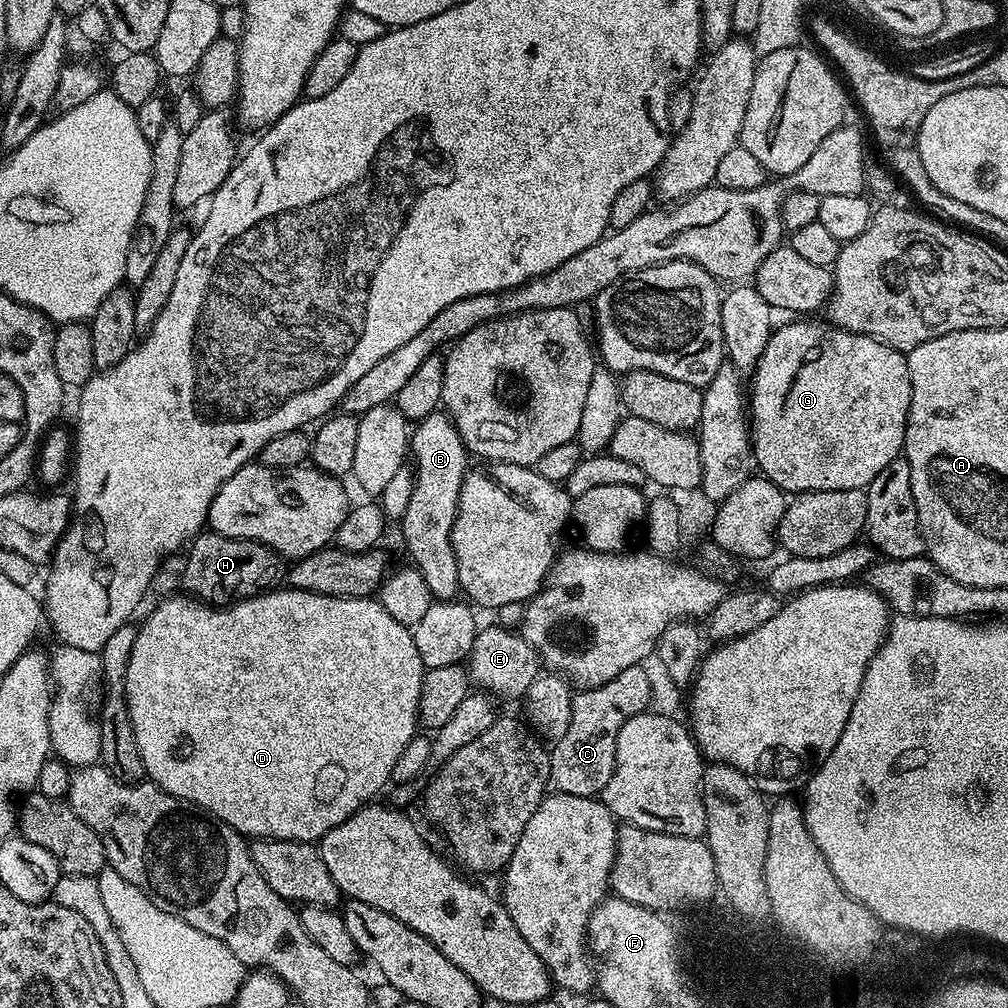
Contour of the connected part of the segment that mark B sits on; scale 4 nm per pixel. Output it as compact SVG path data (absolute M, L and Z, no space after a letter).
M443 410L431 412L411 429L410 452L412 456L416 455L414 494L410 494L410 506L406 506L406 514L399 521L398 528L404 535L404 548L412 559L409 561L426 578L426 586L430 586L433 598L454 600L461 586L452 545L452 527L456 521L464 475L470 467L470 453L454 422Z

